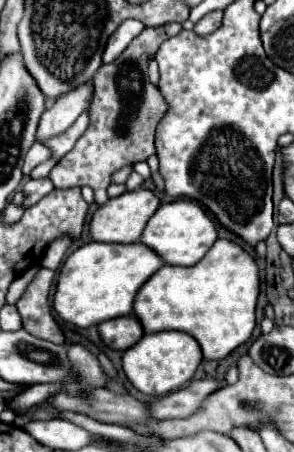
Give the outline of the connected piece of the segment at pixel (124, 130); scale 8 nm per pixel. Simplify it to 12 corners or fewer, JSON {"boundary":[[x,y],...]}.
{"boundary":[[182,24],[144,28],[94,76],[90,124],[52,168],[90,186],[156,154],[168,112],[148,64]]}

